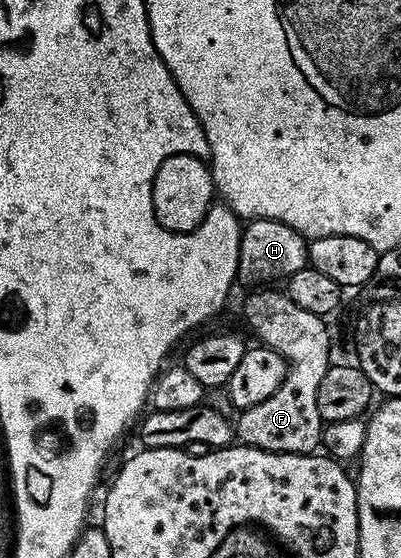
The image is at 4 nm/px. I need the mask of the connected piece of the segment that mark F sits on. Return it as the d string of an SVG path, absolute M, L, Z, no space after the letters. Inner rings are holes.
M256 288L252 291L253 294L249 296L244 302L244 318L248 321L248 326L257 334L259 341L263 345L270 347L274 352L278 352L283 356L284 361L288 364L288 371L282 380L282 384L274 392L274 396L266 396L266 400L262 400L262 404L254 404L254 408L249 410L239 411L238 417L234 422L234 434L237 439L245 446L253 446L259 450L269 450L270 452L278 452L279 454L310 454L313 453L321 445L322 442L322 423L320 420L320 413L318 412L318 384L322 384L322 376L326 376L330 365L328 359L328 326L323 317L314 312L306 312L306 308L298 308L298 304L294 304L294 300L290 300L290 296L283 290L266 290L270 288Z

